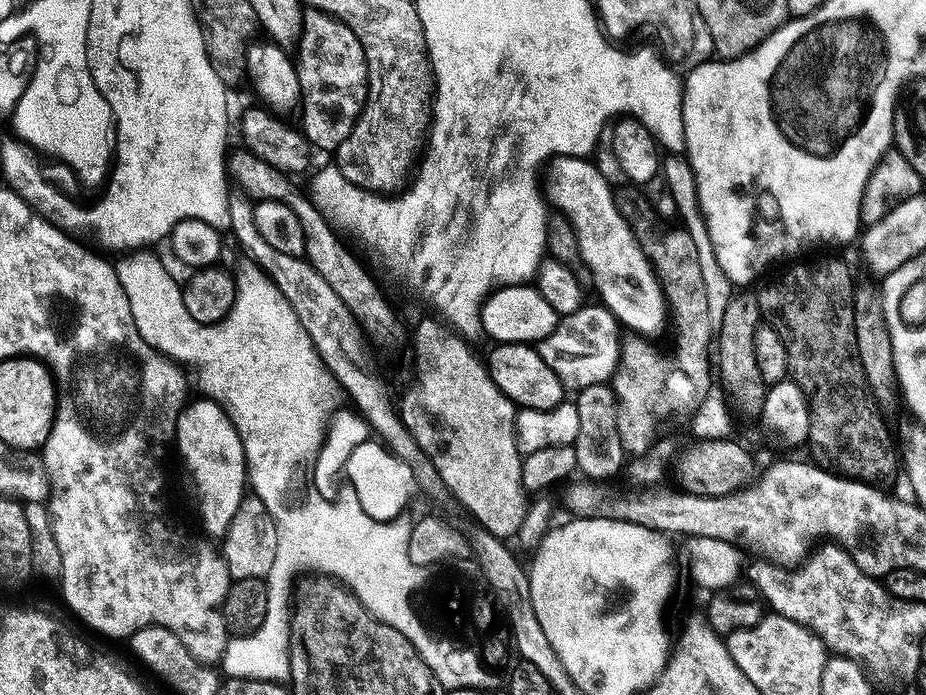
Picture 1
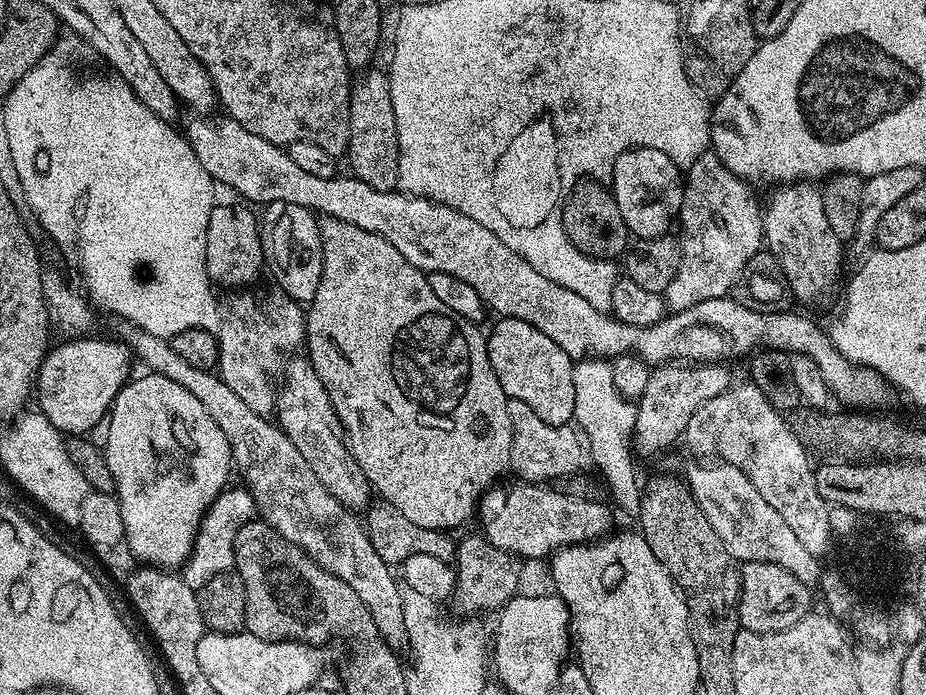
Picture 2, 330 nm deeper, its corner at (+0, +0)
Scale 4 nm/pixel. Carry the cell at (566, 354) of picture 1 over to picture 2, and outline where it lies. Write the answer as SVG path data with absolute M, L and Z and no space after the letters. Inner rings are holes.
M711 150L701 154L686 169L684 201L678 217L681 264L678 266L674 280L662 293L667 307L673 313L684 312L690 306L698 306L698 302L706 302L710 298L728 296L735 289L736 279L740 277L742 270L750 262L750 258L754 258L754 254L761 251L764 221L761 207L758 204L756 206L756 200L752 197L751 190L753 191L745 181L735 176Z

